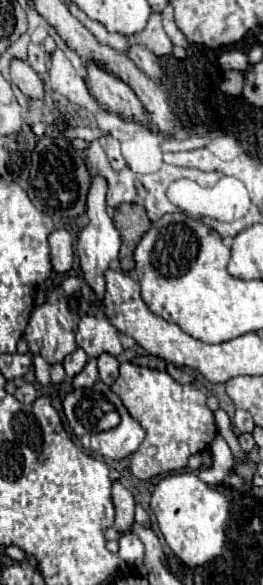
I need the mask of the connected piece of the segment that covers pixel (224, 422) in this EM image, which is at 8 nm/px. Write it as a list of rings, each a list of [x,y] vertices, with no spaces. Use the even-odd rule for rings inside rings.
[[[223,409],[215,411],[215,423],[217,423],[219,435],[227,441],[227,445],[231,447],[235,459],[241,459],[241,457],[243,457],[243,449],[241,449],[241,445],[239,445],[239,441],[237,441],[237,435],[235,435],[233,427],[231,427],[231,419],[229,419],[229,415],[227,415]]]

